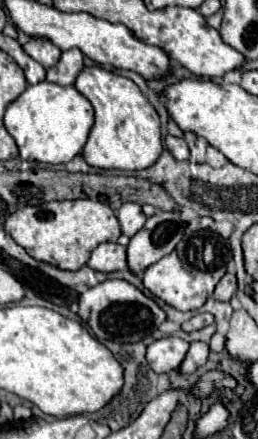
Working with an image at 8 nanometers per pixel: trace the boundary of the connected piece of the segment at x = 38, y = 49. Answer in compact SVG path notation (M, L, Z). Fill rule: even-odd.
M30 38L24 46L24 52L30 56L30 58L34 58L36 62L40 62L44 68L50 68L50 66L54 66L56 62L58 62L58 58L60 58L60 48L58 46L54 46L50 40L46 40L46 38Z

